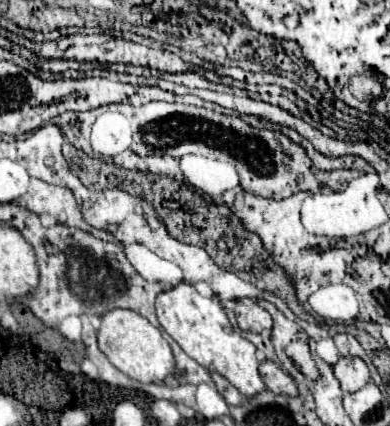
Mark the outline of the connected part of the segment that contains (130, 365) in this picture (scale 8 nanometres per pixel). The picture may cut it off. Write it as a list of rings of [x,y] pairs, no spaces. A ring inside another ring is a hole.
[[[111,309],[101,315],[99,327],[99,349],[107,355],[107,359],[125,375],[139,383],[159,383],[169,373],[173,373],[175,359],[169,343],[163,339],[161,331],[151,325],[145,317],[131,309]]]

